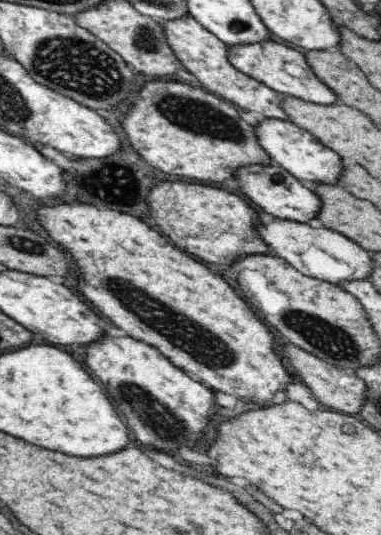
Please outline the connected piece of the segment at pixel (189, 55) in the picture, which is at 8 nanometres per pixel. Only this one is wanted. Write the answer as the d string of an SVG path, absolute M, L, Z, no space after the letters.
M192 16L162 20L160 24L165 31L166 41L173 48L174 55L182 62L188 73L192 73L204 85L206 90L212 94L220 95L220 98L233 105L239 105L246 111L253 112L256 116L289 120L288 115L281 108L278 92L271 90L261 81L242 73L242 71L238 71L238 68L229 62L227 44L210 33Z

